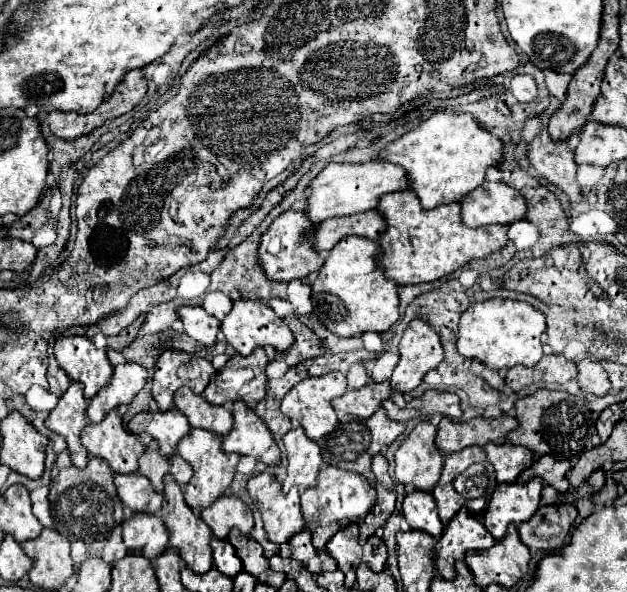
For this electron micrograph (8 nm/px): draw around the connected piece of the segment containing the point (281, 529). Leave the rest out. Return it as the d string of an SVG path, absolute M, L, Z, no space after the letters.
M269 473L253 475L247 483L247 491L261 509L269 541L285 543L305 527L299 509L299 491L291 489L285 495L281 483Z

